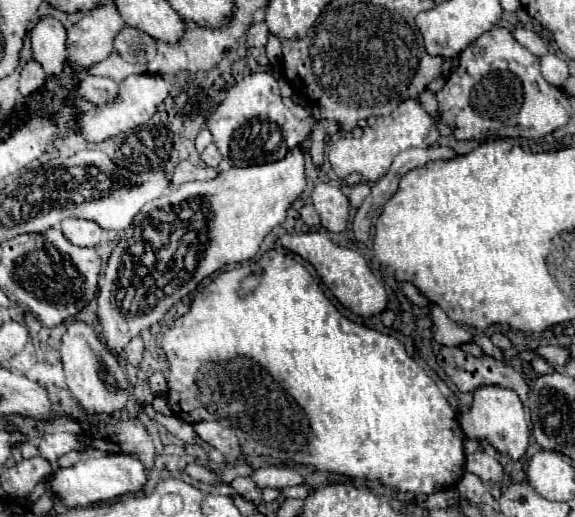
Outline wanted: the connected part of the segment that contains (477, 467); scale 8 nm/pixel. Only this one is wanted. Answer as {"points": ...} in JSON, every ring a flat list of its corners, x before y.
{"points":[[486,452,468,454,466,456,466,470,476,474,486,484,496,484,496,482,502,482,502,478,504,478,502,464,496,458,488,456]]}

